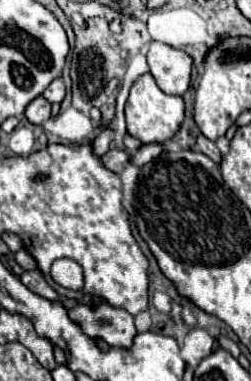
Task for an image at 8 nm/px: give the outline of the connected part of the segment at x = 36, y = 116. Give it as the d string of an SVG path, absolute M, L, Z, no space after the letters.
M36 97L28 107L26 107L26 119L32 125L42 125L44 121L50 119L50 103L44 97Z

